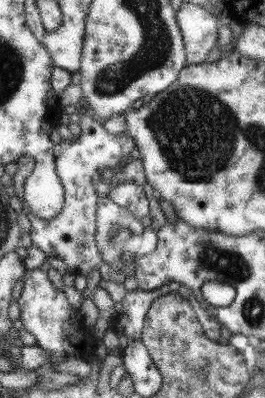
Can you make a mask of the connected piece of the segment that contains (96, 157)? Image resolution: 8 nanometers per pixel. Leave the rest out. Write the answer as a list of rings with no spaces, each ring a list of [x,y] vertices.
[[[80,114],[80,133],[77,139],[61,140],[60,143],[51,147],[55,173],[64,191],[63,207],[59,213],[51,219],[41,219],[31,214],[31,211],[24,210],[29,220],[29,236],[33,246],[39,248],[46,257],[57,257],[67,265],[69,273],[75,276],[89,276],[91,268],[97,268],[99,277],[105,282],[113,281],[123,283],[125,275],[121,271],[111,270],[103,260],[95,245],[94,234],[96,233],[96,209],[97,193],[93,184],[101,179],[101,171],[105,168],[118,169],[120,164],[128,160],[130,151],[135,149],[133,140],[126,133],[113,135],[103,129],[102,121],[94,117]]]

